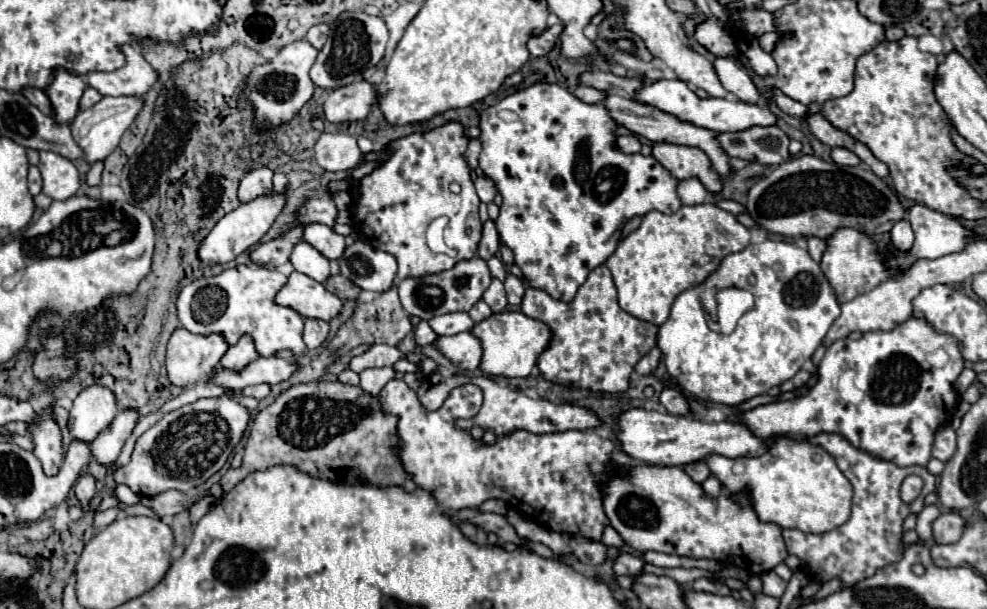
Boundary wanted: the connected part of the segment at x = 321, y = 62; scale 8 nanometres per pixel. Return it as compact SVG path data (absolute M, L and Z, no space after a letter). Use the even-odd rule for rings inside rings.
M345 11L331 25L331 33L327 37L325 47L319 51L319 57L311 69L311 79L317 87L337 89L357 81L357 75L367 67L375 67L385 53L385 45L389 41L389 29L379 15L369 15L365 11Z

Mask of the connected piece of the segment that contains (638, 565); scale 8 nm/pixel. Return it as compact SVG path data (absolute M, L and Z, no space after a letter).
M621 553L617 559L615 559L615 573L617 575L631 575L631 577L637 577L643 573L643 561L637 557L637 555L631 555L631 553Z

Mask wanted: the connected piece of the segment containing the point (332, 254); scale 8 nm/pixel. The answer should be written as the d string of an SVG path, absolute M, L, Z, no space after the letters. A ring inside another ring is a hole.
M309 223L305 227L305 241L327 259L339 259L345 251L345 237L323 223Z

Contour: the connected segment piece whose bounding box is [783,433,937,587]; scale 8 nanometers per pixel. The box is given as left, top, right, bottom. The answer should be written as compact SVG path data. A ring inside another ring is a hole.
M819 433L807 439L813 445L823 447L839 465L843 475L853 485L853 509L847 523L841 527L813 535L803 533L797 529L783 529L783 539L787 545L789 555L795 555L805 565L805 573L809 579L819 583L829 583L831 579L841 579L843 587L853 587L855 583L875 575L877 569L897 563L903 557L905 545L903 545L903 521L909 513L919 513L925 503L925 495L937 489L937 477L927 471L927 467L911 465L911 467L897 467L891 461L879 459L869 455L867 451L861 451L853 447L843 435L837 433ZM907 475L919 475L925 485L921 495L911 503L905 505L899 497L901 483Z

